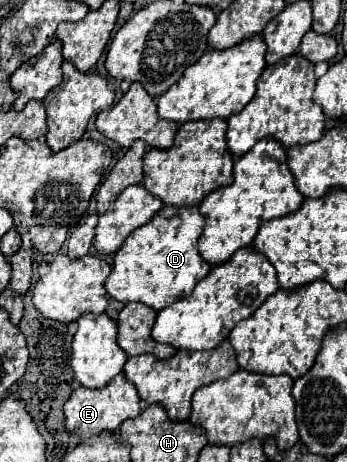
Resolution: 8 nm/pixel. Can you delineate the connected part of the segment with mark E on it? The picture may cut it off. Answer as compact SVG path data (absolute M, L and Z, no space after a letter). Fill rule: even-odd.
M118 374L110 384L98 392L90 392L88 388L76 388L68 402L64 404L64 428L70 434L78 434L80 440L94 440L102 432L116 432L120 424L128 418L136 418L142 412L142 400L138 400L138 394L134 392L134 386Z

